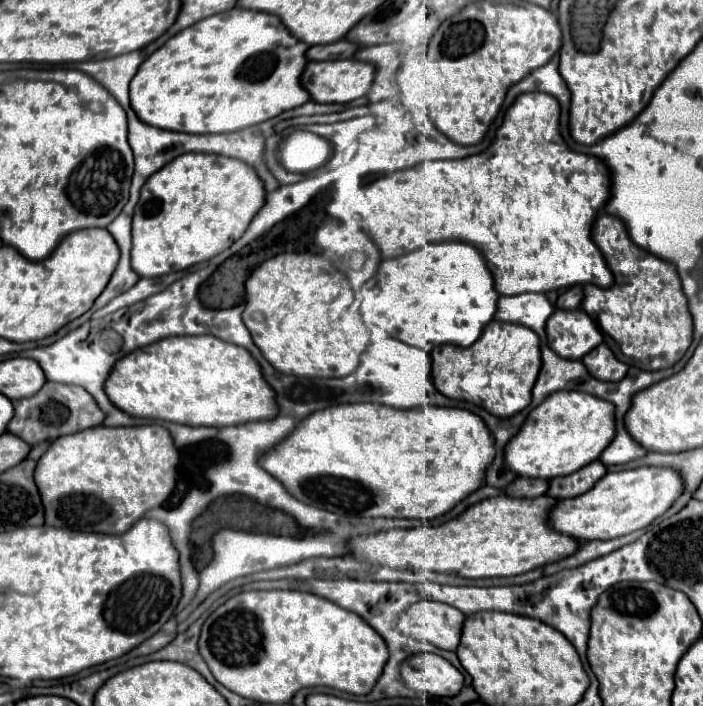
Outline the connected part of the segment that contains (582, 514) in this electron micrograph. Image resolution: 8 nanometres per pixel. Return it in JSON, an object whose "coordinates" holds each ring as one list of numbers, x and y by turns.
{"coordinates":[[639,466,633,470,609,472,589,492,559,500,551,514,551,524,557,532,579,540,611,540,641,528,647,528,653,520,665,514,673,502,683,494,685,480,675,468]]}

